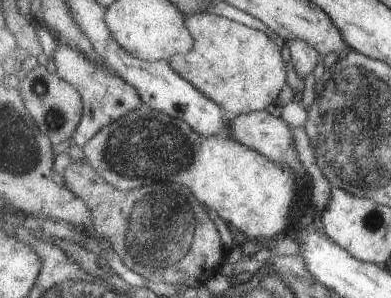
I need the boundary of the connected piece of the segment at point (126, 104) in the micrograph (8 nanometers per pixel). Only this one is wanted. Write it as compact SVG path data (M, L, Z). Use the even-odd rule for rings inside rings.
M61 40L58 41L54 55L50 57L50 67L64 81L78 88L84 102L82 121L76 128L75 134L63 148L69 144L79 145L84 148L90 139L96 137L104 127L108 127L110 123L126 117L128 113L140 109L145 104L139 91L131 83L111 72L106 66L92 63L82 51L76 51L74 47L62 43Z

